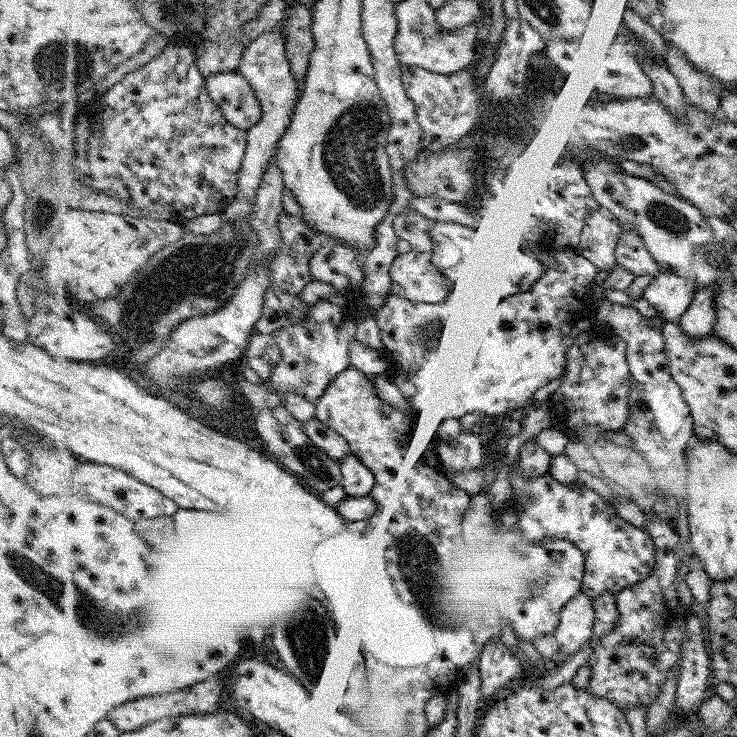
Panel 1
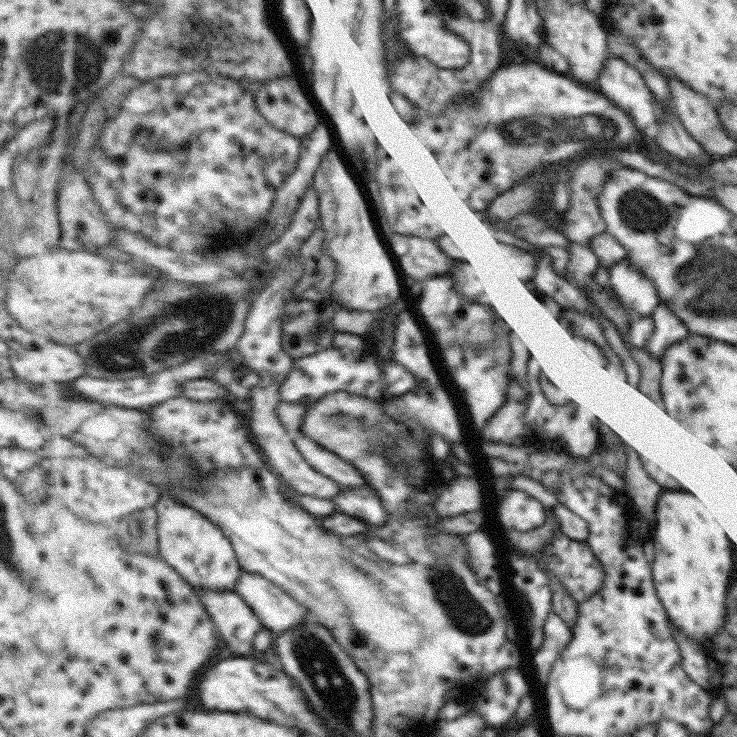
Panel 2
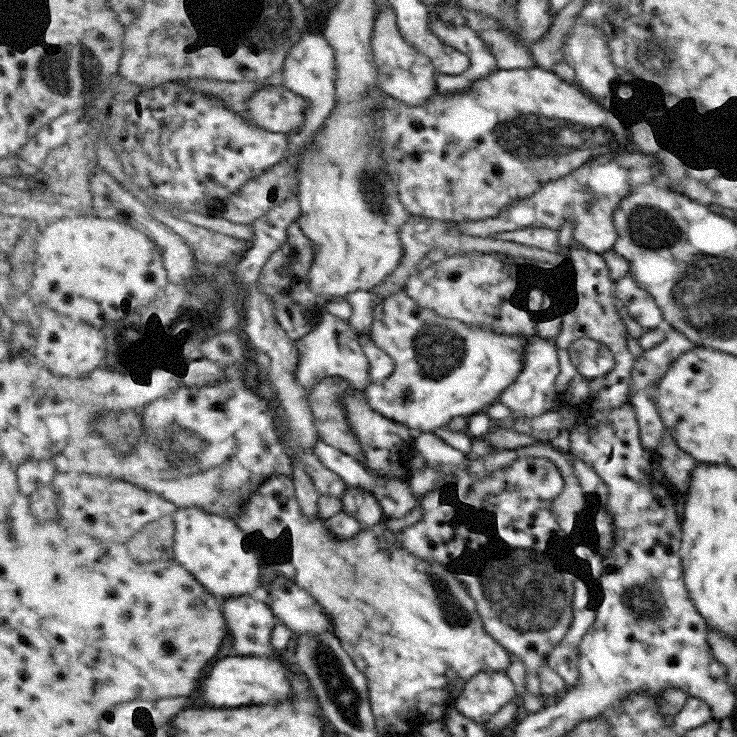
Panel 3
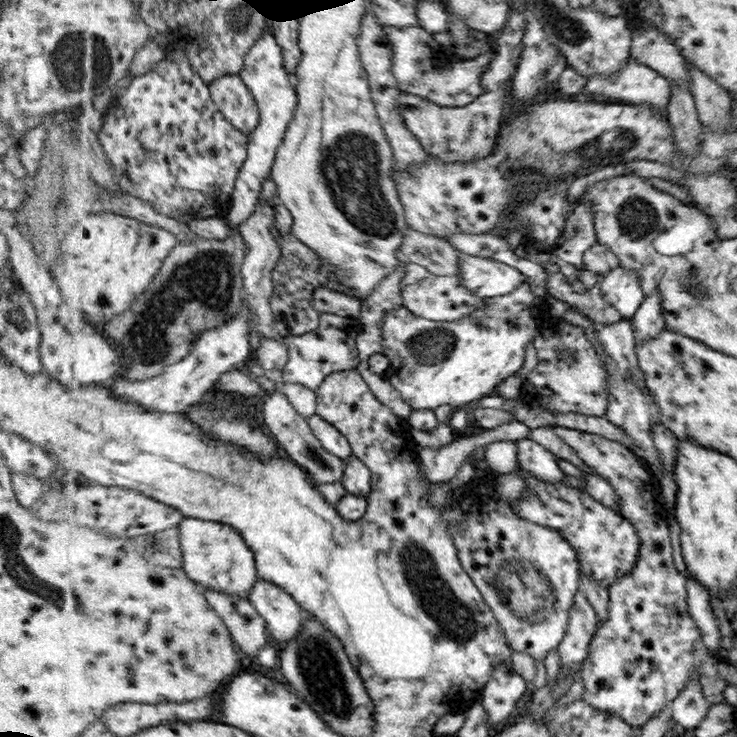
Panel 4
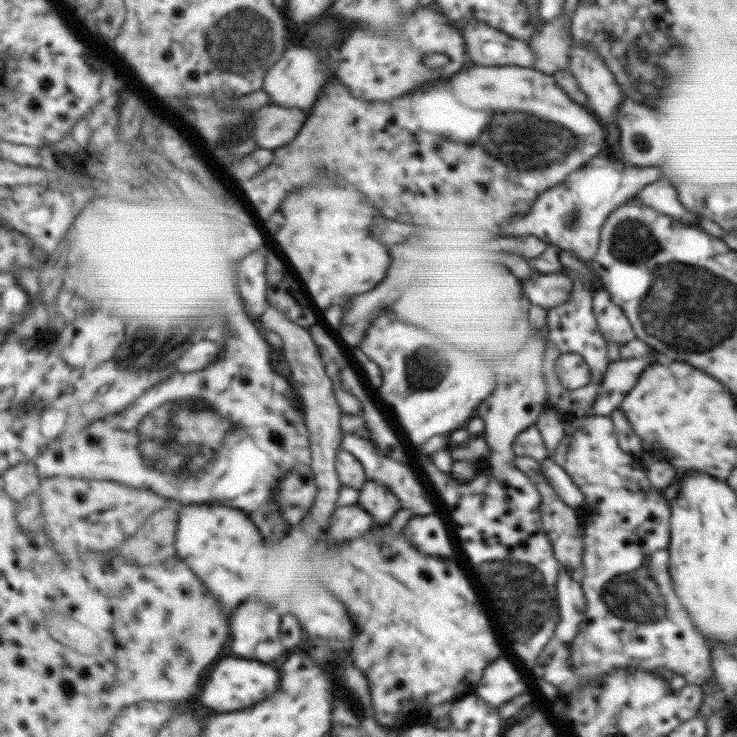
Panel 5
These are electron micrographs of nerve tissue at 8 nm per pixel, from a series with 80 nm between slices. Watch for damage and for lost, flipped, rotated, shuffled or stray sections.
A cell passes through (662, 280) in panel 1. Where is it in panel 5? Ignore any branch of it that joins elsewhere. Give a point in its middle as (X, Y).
(613, 323)

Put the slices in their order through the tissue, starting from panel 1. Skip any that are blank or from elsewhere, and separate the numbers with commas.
1, 4, 2, 3, 5

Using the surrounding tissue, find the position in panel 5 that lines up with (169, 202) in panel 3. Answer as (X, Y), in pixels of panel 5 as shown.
(193, 189)

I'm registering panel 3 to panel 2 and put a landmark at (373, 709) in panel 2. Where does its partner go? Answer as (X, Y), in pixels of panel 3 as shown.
(371, 707)

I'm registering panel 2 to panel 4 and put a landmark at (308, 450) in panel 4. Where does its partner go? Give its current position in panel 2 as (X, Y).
(288, 462)

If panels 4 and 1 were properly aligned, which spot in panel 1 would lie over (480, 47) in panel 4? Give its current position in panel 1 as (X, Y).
(465, 12)

